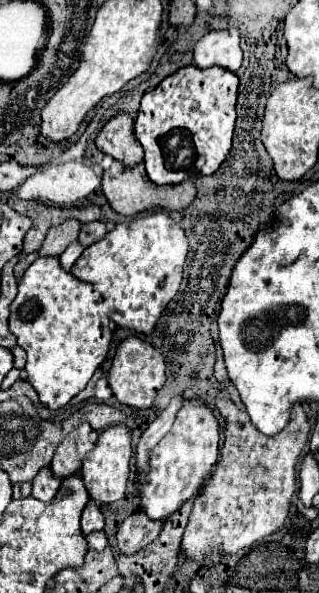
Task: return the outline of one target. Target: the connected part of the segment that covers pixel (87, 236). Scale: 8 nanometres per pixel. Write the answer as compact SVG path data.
M95 220L95 222L87 222L81 226L81 236L79 236L79 242L87 248L91 246L93 242L101 240L103 236L107 234L107 226L103 220Z

